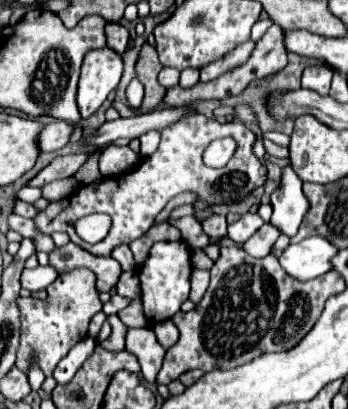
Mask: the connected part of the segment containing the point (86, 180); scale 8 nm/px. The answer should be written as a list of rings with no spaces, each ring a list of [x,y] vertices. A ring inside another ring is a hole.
[[[96,148],[94,152],[90,152],[90,158],[82,164],[82,168],[74,174],[74,178],[80,182],[80,184],[92,184],[96,180],[100,180],[100,172],[98,172],[98,154],[100,154],[100,148]]]

